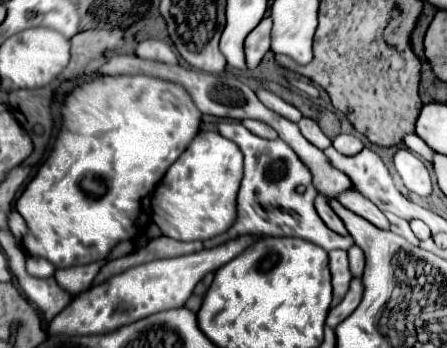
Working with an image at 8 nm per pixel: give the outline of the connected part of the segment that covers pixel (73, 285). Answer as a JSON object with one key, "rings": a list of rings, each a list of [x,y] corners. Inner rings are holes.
{"rings":[[[94,262],[90,266],[76,266],[76,268],[62,268],[62,270],[56,270],[54,278],[56,282],[72,296],[78,296],[80,292],[88,290],[92,286],[92,280],[94,276],[98,274],[100,266],[104,264],[102,262]]]}

